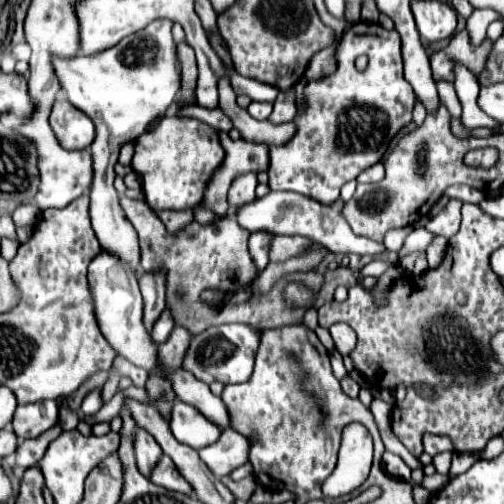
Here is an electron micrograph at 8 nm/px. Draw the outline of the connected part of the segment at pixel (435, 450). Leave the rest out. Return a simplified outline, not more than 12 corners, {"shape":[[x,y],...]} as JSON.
{"shape":[[424,436],[424,452],[436,456],[452,452],[448,436]]}

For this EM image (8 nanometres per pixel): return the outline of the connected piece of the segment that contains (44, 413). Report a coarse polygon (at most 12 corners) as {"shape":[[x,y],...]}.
{"shape":[[56,402],[18,406],[12,430],[36,438],[58,424]]}

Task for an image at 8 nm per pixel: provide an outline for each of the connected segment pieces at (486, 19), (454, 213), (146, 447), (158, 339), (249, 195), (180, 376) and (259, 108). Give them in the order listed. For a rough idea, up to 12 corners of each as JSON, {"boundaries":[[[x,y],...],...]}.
{"boundaries":[[[474,10],[466,30],[474,46],[482,44],[486,28],[494,20],[502,20],[496,10]],[[448,200],[440,214],[428,220],[426,230],[444,238],[461,224],[462,200]],[[136,428],[138,470],[148,476],[162,448],[146,430]],[[164,310],[154,324],[152,338],[156,344],[168,340],[174,328],[172,316]],[[246,172],[234,178],[228,190],[228,216],[252,202],[258,174]],[[178,368],[170,380],[182,402],[216,426],[230,428],[230,412],[204,382]],[[251,102],[248,114],[258,120],[268,120],[272,106]]]}

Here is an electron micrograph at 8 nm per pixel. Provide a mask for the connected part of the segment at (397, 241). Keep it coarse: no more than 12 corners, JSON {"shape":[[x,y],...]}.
{"shape":[[412,226],[388,230],[384,246],[392,252],[402,248]]}

